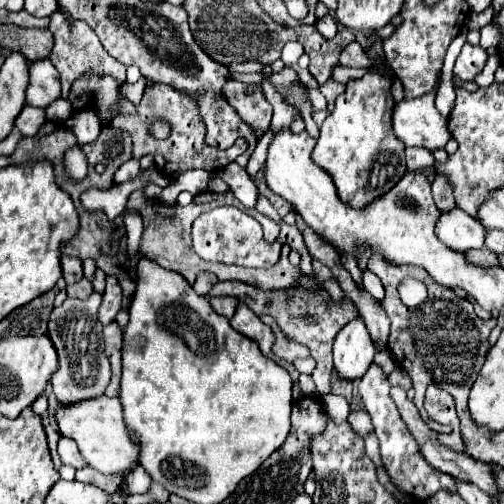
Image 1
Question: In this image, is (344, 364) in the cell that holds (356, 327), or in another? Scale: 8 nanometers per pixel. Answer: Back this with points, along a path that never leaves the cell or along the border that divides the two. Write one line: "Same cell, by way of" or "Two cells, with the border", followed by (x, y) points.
Same cell, by way of (354, 346)

